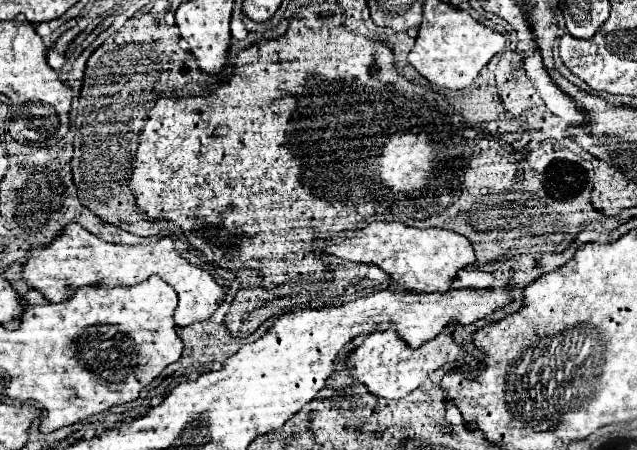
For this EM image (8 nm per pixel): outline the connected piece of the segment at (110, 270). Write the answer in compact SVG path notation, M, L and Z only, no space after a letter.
M68 224L68 228L62 230L62 234L50 246L32 248L22 274L26 284L40 290L50 302L64 302L66 298L70 298L70 294L74 294L74 290L82 286L132 286L152 274L158 274L178 294L174 320L180 328L210 318L210 314L218 310L226 296L226 288L216 282L216 278L206 268L188 262L174 248L174 240L168 236L152 244L120 246L96 238L80 224Z

